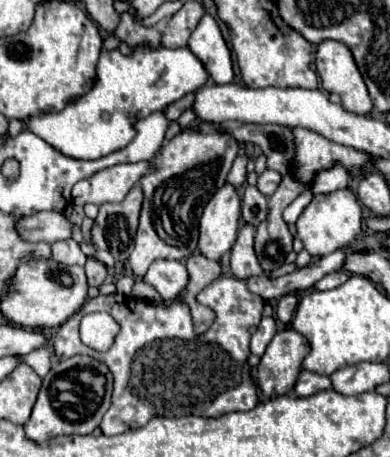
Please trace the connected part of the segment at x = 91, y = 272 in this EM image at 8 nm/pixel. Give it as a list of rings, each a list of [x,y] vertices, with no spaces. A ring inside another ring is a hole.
[[[90,257],[90,259],[86,261],[84,269],[86,269],[86,279],[88,279],[88,283],[90,283],[92,287],[100,287],[102,281],[106,279],[106,275],[108,275],[106,265],[100,263],[100,261],[94,259],[94,257]]]

